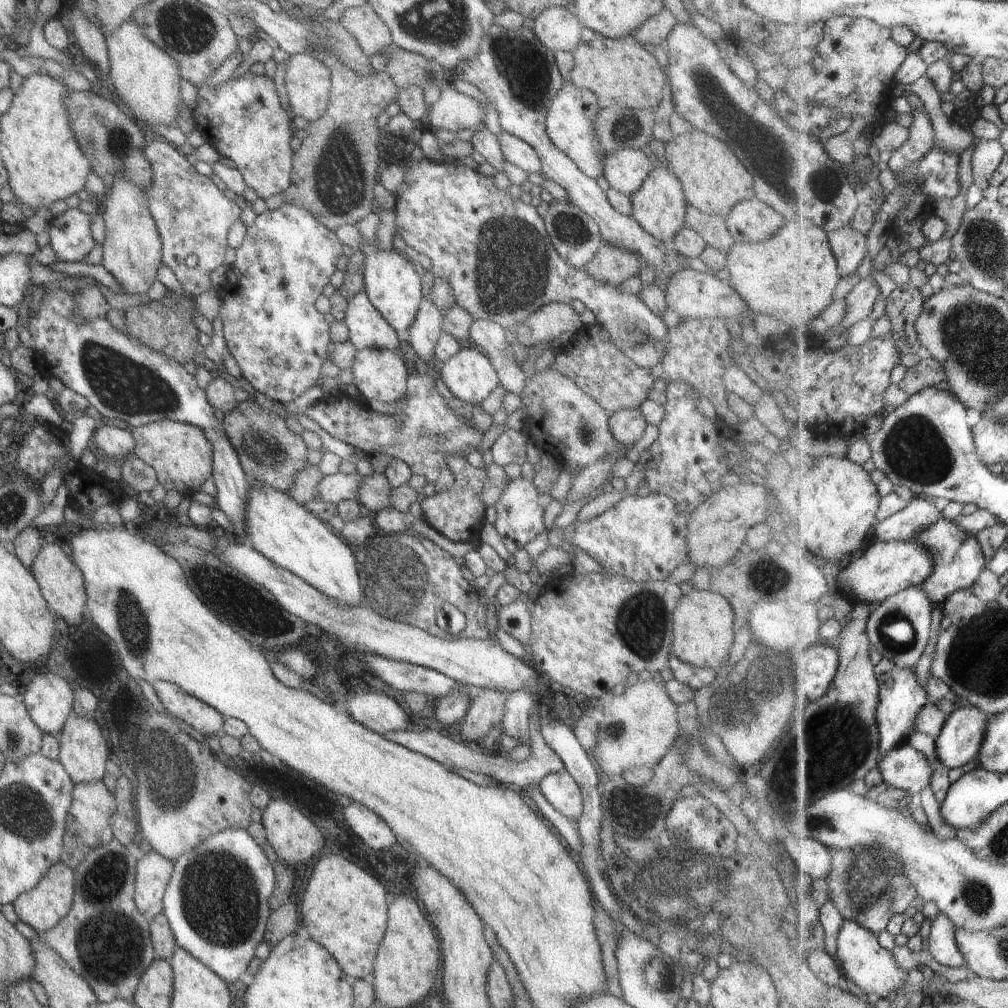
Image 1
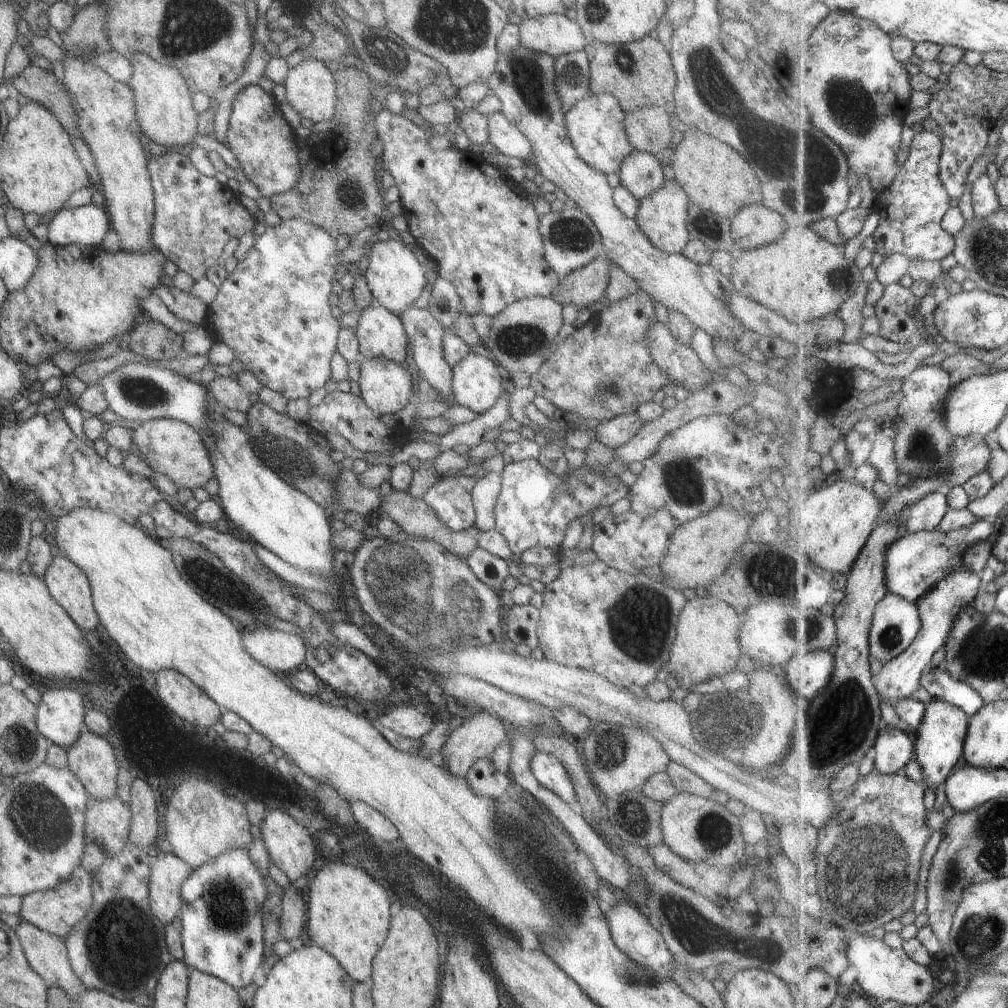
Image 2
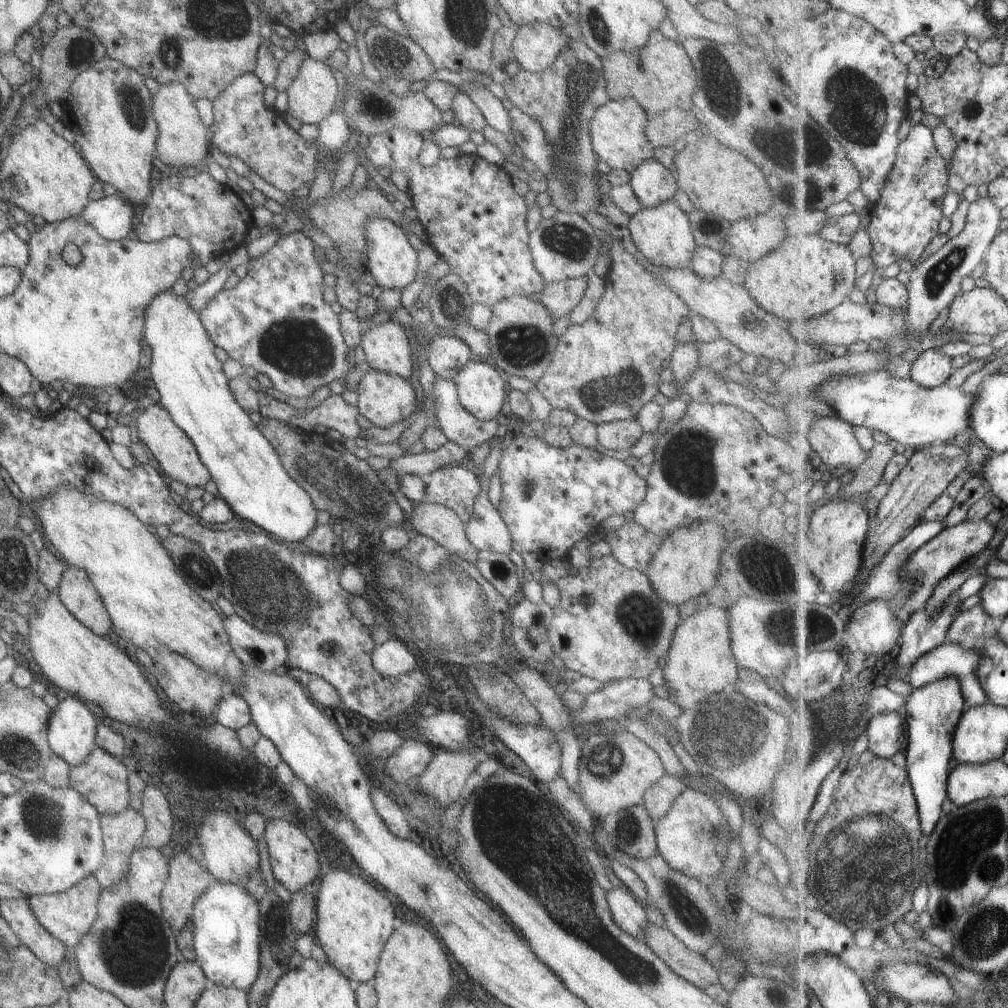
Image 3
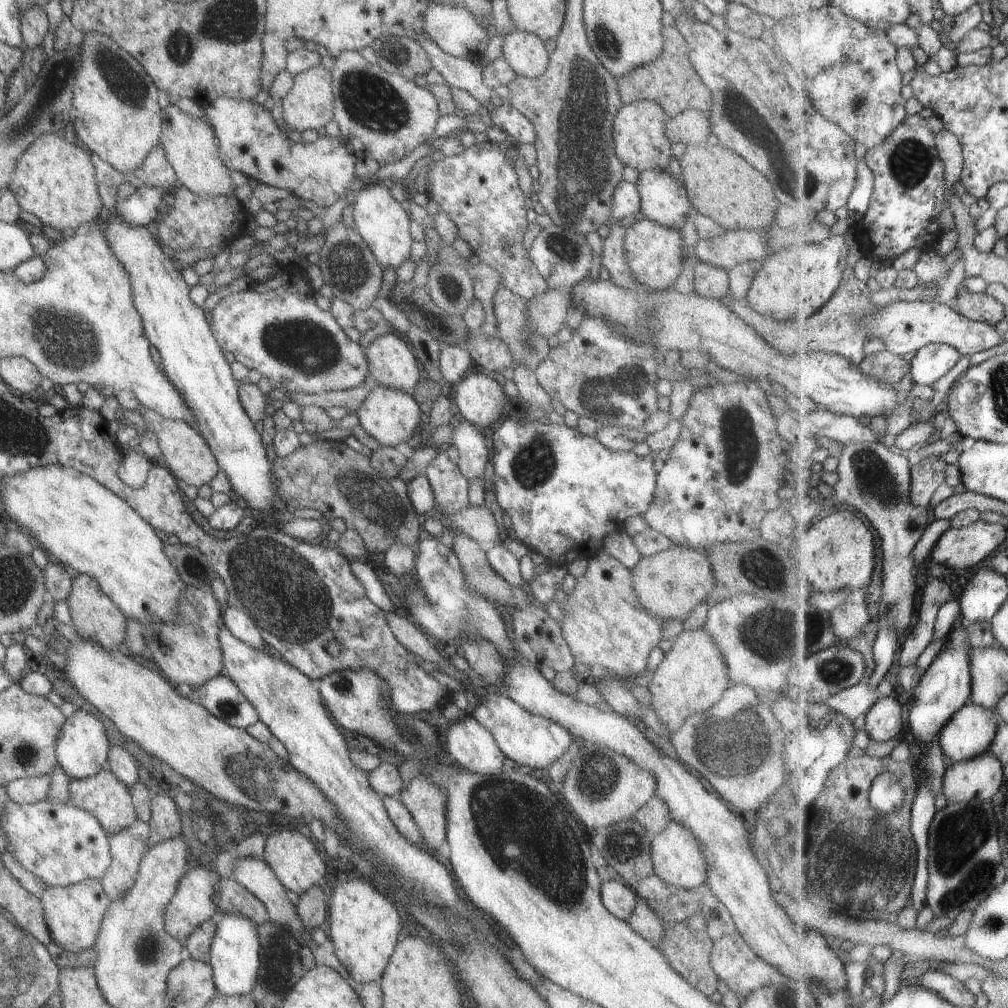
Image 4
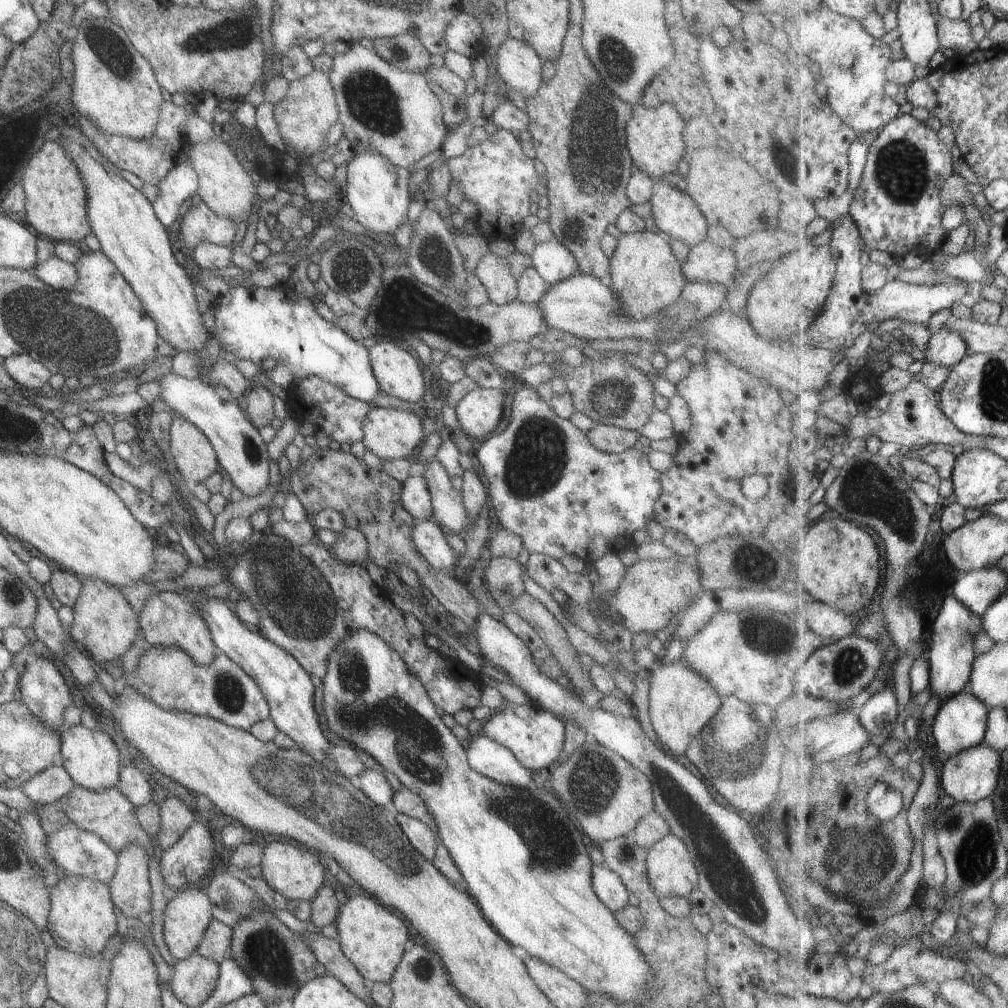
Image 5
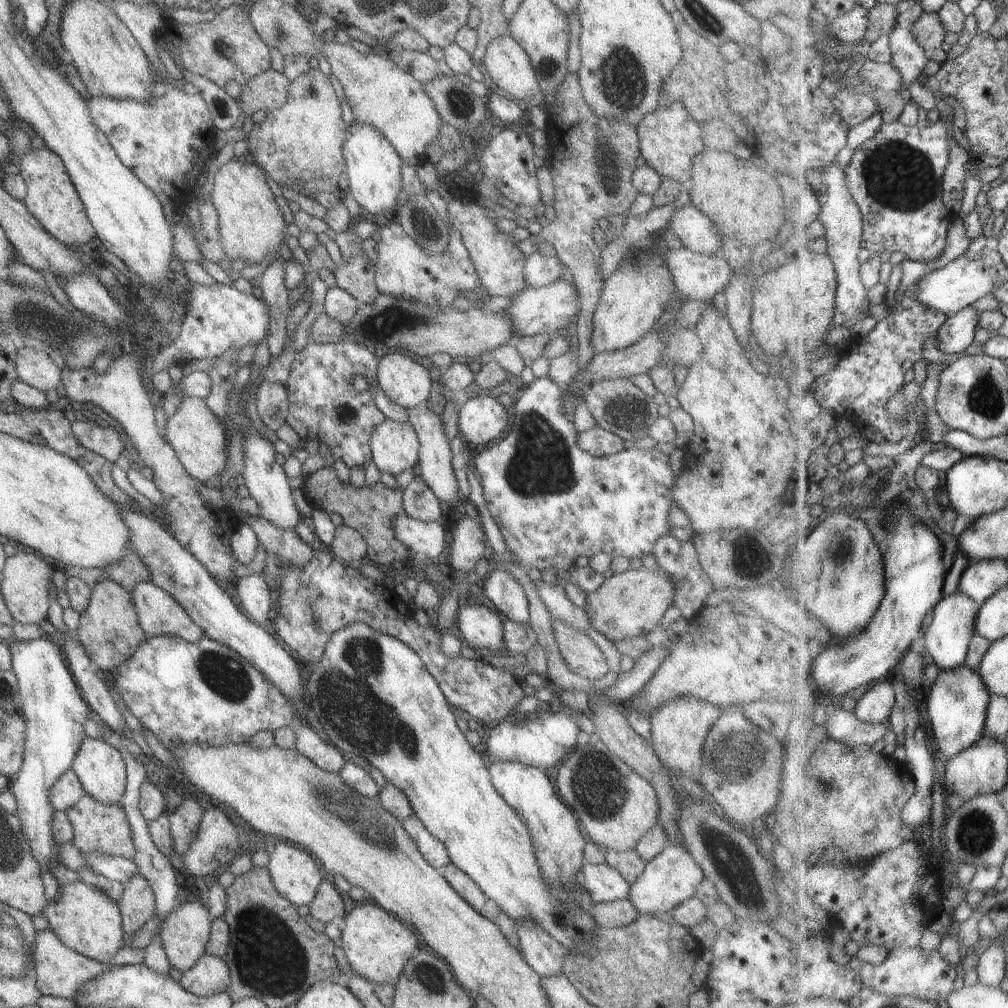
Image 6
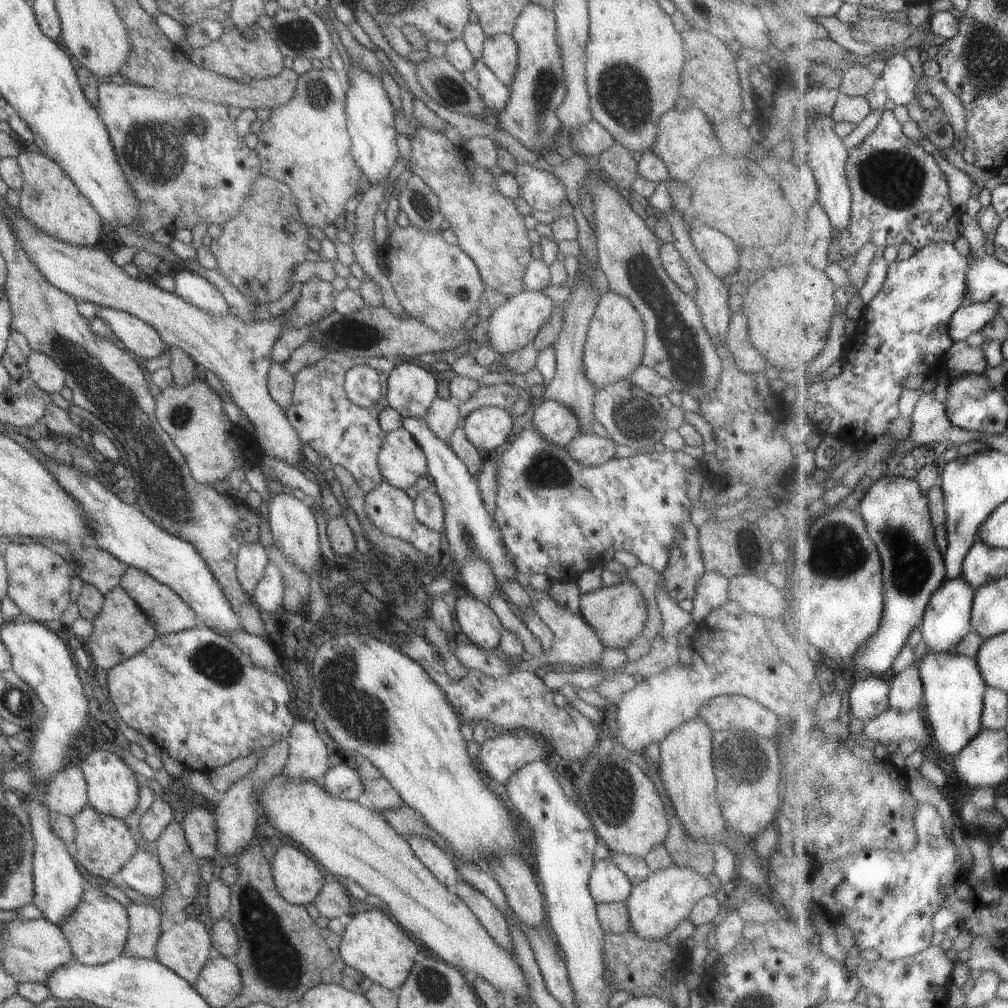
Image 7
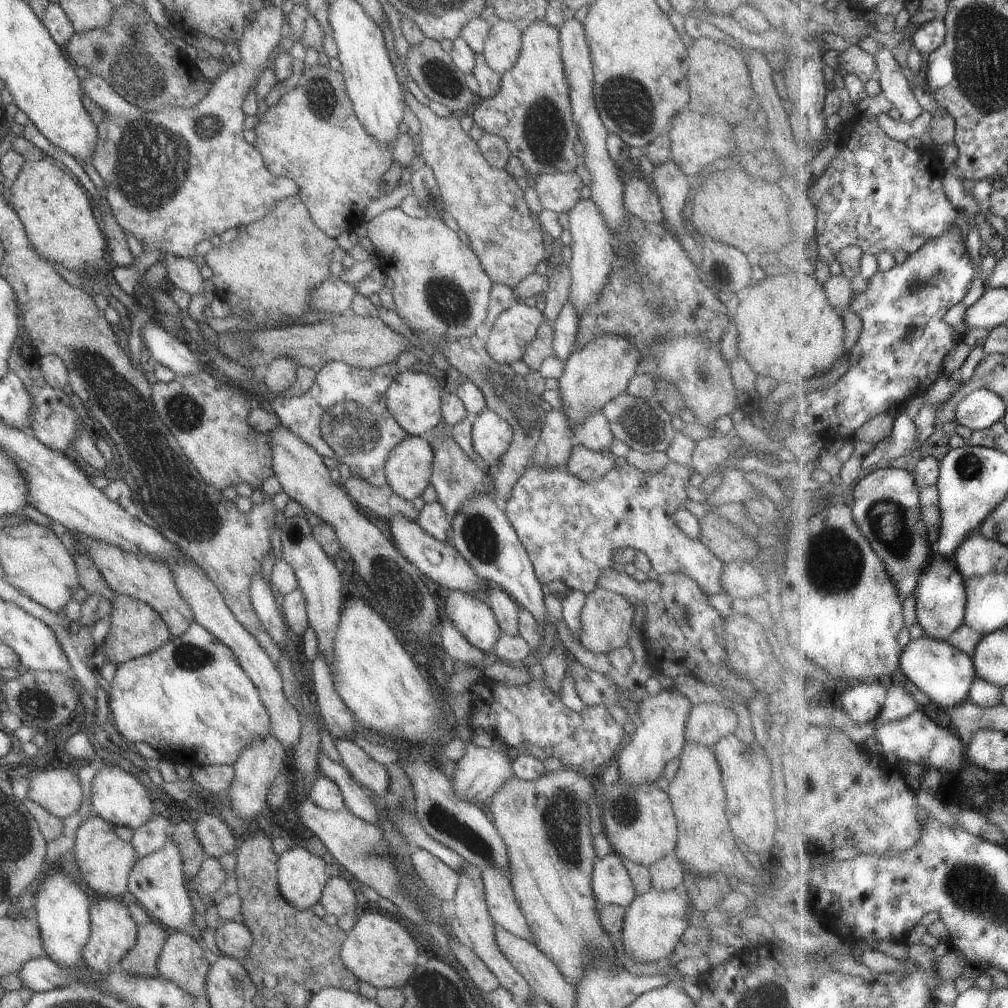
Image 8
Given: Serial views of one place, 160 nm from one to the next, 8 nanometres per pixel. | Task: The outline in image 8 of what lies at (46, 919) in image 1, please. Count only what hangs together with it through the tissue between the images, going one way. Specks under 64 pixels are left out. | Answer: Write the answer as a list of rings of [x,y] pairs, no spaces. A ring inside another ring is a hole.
[[[99,896],[99,899],[91,900],[88,908],[88,919],[90,935],[81,949],[83,962],[95,973],[111,972],[133,946],[137,938],[138,927],[129,917],[125,902],[117,901],[113,897]]]

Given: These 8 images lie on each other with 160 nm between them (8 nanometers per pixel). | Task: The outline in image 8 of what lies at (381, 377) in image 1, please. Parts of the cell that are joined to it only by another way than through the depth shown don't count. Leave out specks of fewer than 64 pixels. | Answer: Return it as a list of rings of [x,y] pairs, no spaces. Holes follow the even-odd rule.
[[[406,436],[388,454],[384,479],[402,499],[411,501],[430,483],[433,451],[425,436]]]

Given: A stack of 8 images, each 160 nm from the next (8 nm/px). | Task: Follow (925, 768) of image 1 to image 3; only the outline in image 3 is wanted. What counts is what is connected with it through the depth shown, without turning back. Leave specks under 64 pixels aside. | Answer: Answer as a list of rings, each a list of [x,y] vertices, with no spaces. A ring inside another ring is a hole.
[[[887,711],[873,715],[867,722],[868,746],[877,757],[889,759],[908,740],[908,726],[901,713]]]

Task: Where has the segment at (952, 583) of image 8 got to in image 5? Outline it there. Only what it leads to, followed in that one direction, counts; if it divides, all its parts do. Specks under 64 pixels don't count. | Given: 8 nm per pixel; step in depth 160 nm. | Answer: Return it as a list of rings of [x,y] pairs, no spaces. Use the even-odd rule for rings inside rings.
[[[952,594],[943,598],[941,606],[932,619],[929,688],[931,688],[932,696],[939,700],[940,705],[945,700],[949,702],[951,696],[957,696],[968,689],[969,680],[972,679],[973,664],[976,663],[977,658],[974,639],[979,632],[982,632],[983,624],[981,616],[971,612]]]

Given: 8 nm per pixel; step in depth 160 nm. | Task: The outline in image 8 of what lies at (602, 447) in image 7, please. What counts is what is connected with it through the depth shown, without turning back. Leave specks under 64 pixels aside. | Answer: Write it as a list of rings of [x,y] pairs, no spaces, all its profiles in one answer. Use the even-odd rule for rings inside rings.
[[[573,444],[564,467],[571,476],[582,481],[596,481],[615,466],[614,458],[609,451],[592,451]]]

